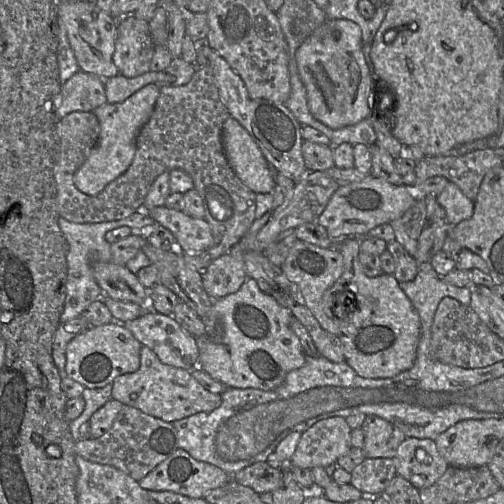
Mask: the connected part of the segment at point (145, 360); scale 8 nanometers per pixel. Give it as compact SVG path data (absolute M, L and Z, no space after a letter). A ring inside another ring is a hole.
M144 345L140 349L139 369L113 380L111 398L171 423L199 412L213 411L221 404L221 395L206 390L190 370L164 364Z

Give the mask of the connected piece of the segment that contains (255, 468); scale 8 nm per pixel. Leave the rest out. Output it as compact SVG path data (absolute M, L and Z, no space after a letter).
M257 462L236 472L232 479L253 489L256 493L271 492L283 485L282 469Z

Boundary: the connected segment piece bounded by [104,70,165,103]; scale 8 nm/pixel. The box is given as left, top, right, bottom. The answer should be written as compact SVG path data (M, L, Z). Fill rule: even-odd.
M151 71L127 78L121 74L104 79L107 102L116 103L126 100L129 96L150 83L160 83L165 79L163 71Z

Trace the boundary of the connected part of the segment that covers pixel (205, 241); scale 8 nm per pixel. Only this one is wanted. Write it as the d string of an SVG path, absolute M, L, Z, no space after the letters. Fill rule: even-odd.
M163 206L146 210L153 220L167 228L175 237L180 253L199 254L213 244L213 235L209 223L204 218L194 218L183 210Z

